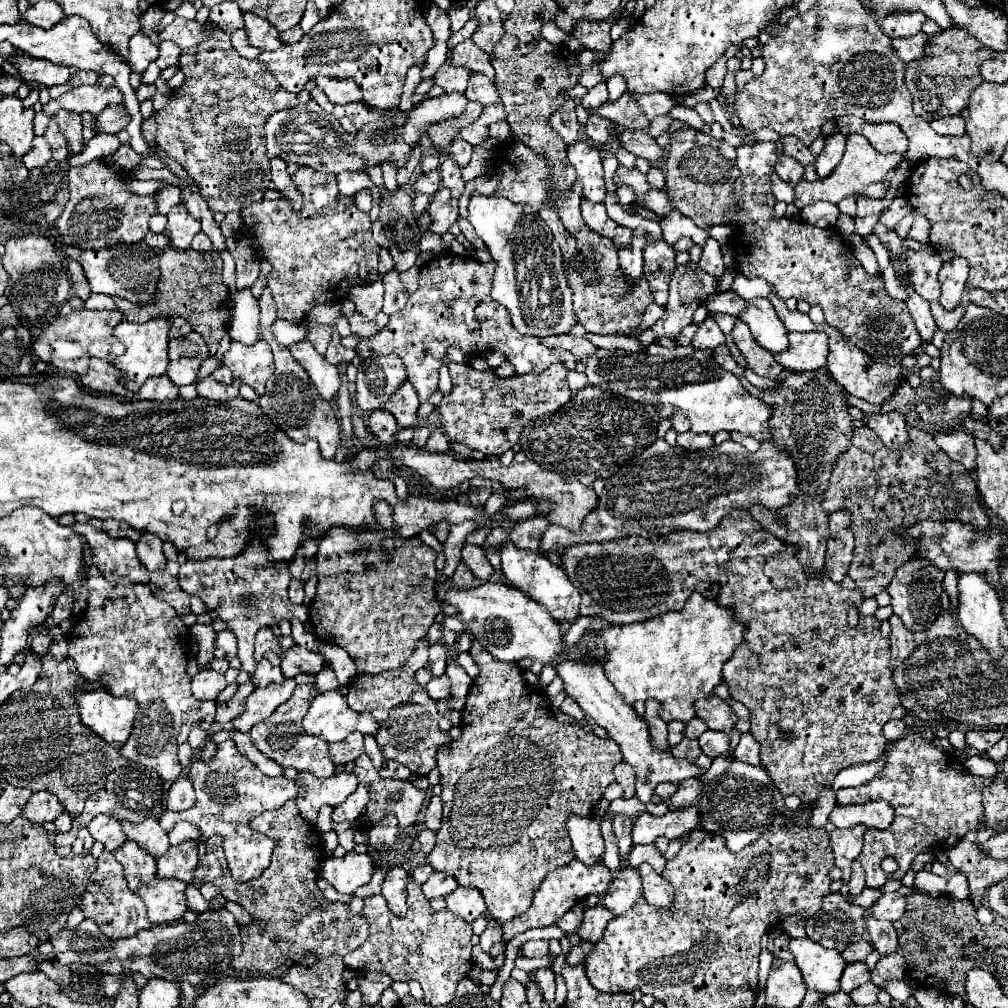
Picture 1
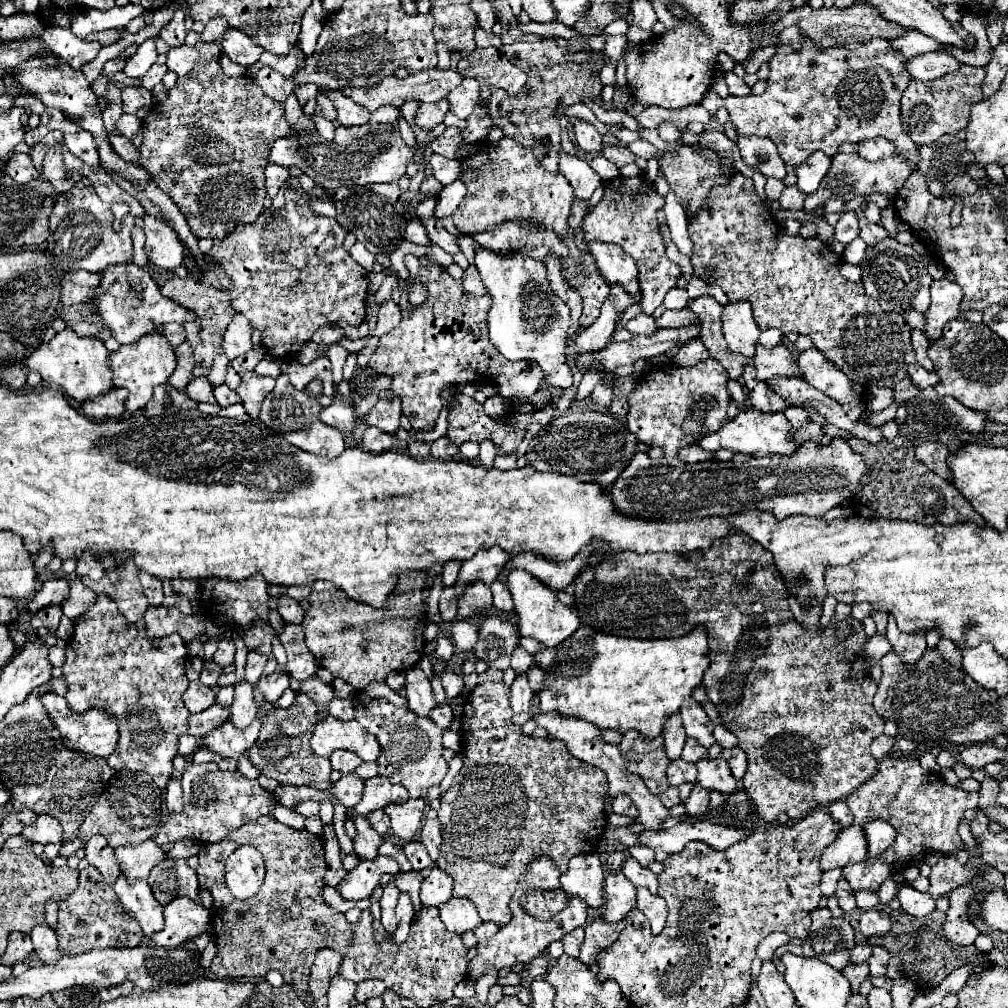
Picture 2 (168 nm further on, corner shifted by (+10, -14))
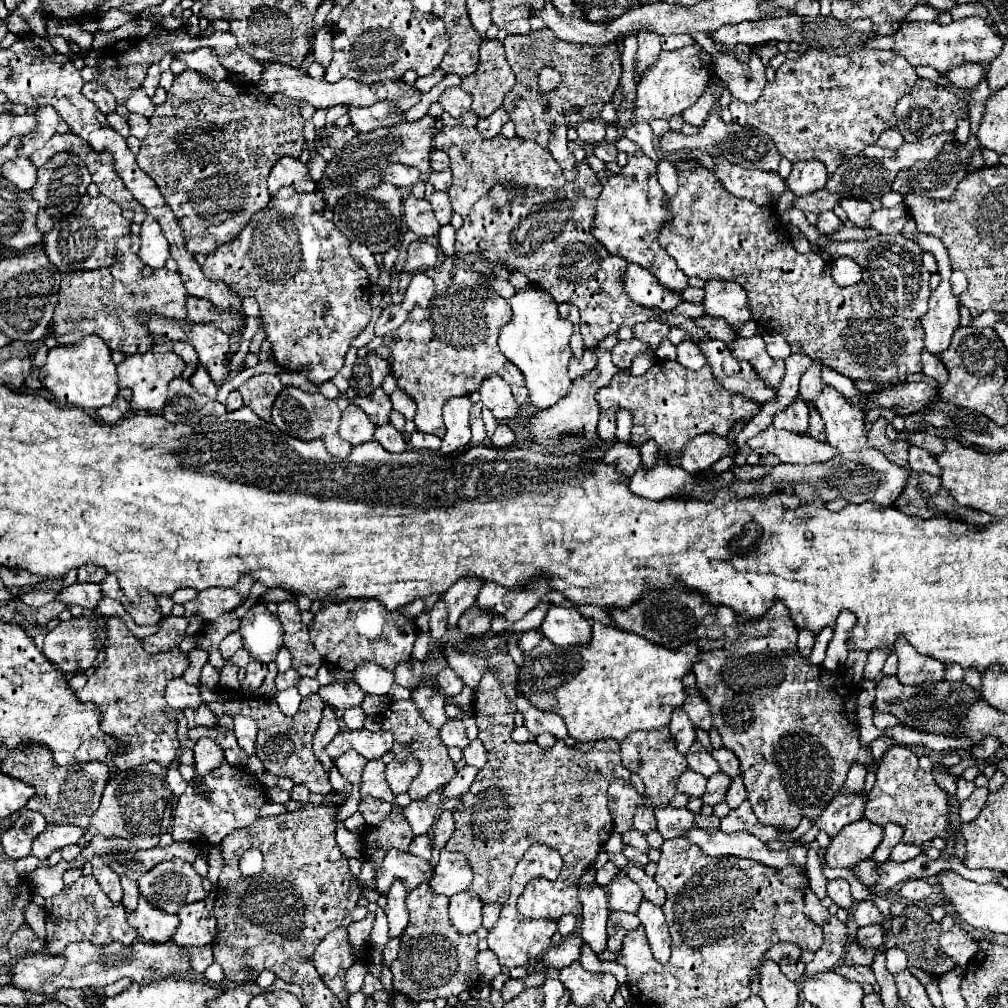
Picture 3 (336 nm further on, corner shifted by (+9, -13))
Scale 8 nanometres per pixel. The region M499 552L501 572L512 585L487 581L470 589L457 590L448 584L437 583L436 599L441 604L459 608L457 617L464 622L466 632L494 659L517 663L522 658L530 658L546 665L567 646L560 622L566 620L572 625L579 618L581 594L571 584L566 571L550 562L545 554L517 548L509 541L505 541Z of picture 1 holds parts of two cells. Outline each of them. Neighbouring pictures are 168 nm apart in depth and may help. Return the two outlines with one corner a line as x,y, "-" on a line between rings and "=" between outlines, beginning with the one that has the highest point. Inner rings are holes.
505,541
499,552
502,561
501,572
507,580
510,580
512,587
516,587
518,591
524,592
531,600
546,607
552,618
559,623
566,620
572,625
579,618
581,615
579,611
581,594
578,588
571,584
562,567
555,566
546,558
545,554
541,554
539,551
523,550
509,541
=
487,581
470,589
457,590
448,584
437,583
435,594
441,604
452,604
459,608
457,617
464,622
466,632
501,662
517,663
522,658
530,658
546,665
567,646
563,641
561,624
552,618
547,608
512,585

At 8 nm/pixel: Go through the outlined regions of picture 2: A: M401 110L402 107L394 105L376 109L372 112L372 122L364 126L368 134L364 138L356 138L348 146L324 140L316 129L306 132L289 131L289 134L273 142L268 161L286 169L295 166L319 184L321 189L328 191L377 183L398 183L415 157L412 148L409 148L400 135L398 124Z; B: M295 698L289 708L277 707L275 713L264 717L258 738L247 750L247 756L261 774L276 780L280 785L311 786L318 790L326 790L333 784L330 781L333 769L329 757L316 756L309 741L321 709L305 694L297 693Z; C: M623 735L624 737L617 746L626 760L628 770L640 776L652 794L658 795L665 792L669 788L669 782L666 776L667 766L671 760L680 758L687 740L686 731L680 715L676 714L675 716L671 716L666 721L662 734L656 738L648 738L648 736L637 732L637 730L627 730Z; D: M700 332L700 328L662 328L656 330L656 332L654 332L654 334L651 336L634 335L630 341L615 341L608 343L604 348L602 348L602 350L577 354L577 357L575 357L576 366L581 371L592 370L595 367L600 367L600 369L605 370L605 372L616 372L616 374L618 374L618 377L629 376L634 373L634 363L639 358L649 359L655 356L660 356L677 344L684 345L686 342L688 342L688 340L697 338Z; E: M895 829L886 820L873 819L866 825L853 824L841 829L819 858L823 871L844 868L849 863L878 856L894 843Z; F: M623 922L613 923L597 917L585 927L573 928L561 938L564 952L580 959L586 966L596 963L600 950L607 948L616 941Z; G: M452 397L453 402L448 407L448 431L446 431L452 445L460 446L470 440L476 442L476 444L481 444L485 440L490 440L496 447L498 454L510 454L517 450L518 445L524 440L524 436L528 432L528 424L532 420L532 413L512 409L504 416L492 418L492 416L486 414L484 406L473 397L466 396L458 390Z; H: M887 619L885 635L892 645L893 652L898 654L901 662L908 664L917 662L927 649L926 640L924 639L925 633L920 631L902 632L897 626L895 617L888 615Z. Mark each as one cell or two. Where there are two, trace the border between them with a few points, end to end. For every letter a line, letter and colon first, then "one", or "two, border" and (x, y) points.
A: one
B: one
C: two, border (661, 734), (664, 753), (670, 760)
D: one
E: two, border (863, 825), (862, 829), (867, 856)
F: two, border (583, 927), (584, 934), (579, 946), (578, 957)
G: one
H: one

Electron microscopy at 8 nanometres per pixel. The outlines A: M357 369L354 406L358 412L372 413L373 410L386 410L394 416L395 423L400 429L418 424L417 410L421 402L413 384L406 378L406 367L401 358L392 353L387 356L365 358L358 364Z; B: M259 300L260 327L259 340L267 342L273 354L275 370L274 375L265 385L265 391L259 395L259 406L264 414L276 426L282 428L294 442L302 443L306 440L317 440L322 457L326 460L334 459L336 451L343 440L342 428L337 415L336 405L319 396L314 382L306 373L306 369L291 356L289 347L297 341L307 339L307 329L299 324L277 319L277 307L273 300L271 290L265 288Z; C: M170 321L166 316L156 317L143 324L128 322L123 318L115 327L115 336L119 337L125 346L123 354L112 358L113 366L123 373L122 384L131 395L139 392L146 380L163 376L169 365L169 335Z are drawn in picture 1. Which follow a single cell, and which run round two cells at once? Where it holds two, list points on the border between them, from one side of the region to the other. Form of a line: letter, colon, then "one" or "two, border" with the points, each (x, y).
A: two, border (406, 380), (387, 398), (382, 405), (383, 408)
B: two, border (276, 318), (271, 325), (272, 335), (280, 343), (288, 347)
C: one

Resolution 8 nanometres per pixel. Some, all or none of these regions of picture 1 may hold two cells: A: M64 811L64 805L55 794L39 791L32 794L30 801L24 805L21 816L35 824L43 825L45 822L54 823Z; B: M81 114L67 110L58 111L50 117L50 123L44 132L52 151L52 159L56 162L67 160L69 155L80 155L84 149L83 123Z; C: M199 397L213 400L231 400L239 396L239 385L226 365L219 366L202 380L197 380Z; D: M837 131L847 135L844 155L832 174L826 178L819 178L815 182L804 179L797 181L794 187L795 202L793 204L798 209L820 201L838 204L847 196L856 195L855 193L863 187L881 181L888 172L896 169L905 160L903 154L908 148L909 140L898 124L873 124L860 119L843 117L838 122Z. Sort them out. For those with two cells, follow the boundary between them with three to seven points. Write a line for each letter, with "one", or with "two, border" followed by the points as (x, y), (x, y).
A: one
B: two, border (55, 115), (56, 124), (65, 137), (69, 154)
C: two, border (210, 375), (223, 383), (235, 382)
D: two, border (847, 135), (857, 132), (881, 153), (895, 152), (902, 155)

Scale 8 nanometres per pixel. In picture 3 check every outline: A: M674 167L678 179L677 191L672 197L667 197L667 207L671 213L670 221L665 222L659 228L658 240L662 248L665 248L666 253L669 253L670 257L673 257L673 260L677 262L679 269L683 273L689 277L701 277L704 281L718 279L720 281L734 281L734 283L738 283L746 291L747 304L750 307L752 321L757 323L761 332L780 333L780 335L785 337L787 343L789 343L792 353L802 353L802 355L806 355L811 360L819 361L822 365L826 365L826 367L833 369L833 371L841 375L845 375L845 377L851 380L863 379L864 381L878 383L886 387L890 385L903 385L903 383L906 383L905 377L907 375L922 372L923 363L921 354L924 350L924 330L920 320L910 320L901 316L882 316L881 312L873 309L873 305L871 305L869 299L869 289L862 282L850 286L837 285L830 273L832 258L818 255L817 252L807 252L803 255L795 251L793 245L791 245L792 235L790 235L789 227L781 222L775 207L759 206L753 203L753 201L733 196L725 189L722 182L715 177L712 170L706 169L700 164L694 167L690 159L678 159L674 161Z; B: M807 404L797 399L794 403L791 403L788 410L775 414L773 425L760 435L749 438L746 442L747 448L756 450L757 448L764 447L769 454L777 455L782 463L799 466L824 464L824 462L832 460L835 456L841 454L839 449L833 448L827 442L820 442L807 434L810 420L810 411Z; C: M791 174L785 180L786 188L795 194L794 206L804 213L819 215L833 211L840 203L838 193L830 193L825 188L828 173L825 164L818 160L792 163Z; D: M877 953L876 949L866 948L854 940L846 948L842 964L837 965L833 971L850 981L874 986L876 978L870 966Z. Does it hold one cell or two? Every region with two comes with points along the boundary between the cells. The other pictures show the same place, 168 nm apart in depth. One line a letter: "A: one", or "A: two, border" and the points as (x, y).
A: one
B: two, border (771, 426), (792, 431), (799, 435), (806, 434)
C: two, border (824, 188), (809, 194), (795, 198)
D: two, border (842, 964), (863, 964), (869, 966)

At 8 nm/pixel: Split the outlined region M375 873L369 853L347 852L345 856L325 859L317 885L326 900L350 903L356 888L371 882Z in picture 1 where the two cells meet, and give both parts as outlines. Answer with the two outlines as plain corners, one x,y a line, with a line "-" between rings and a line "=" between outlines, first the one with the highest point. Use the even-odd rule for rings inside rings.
351,851
345,856
325,859
321,865
321,877
343,895
353,895
356,888
371,882
374,873
375,867
369,853
=
322,877
318,878
317,885
320,892
322,892
322,895
324,895
324,898
331,902
342,902
343,904
346,904
350,903
355,897
353,895
343,895
342,893
339,893
328,880
325,880

